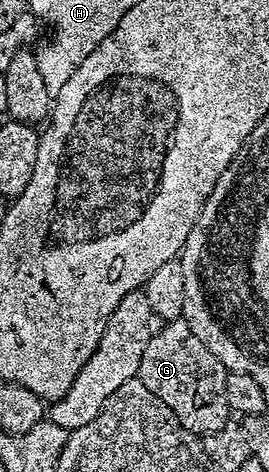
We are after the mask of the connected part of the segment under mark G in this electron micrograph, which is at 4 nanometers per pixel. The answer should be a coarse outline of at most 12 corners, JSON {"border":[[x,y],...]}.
{"border":[[183,318],[149,337],[136,379],[204,438],[231,420],[229,372]]}

